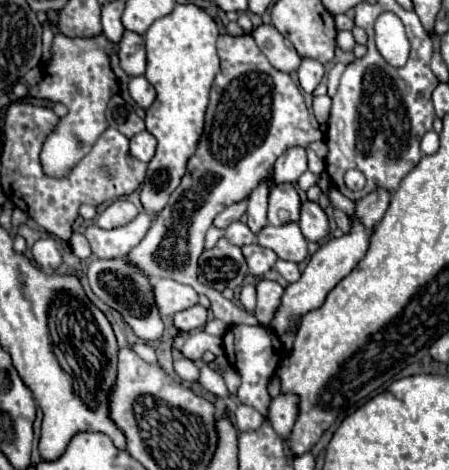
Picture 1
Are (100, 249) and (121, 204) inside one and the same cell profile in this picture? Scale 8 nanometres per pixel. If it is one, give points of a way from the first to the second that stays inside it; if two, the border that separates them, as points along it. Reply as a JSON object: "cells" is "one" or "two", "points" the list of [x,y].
{"cells":"two","points":[[94,222],[102,229],[117,229],[133,221],[138,216],[140,210]]}

